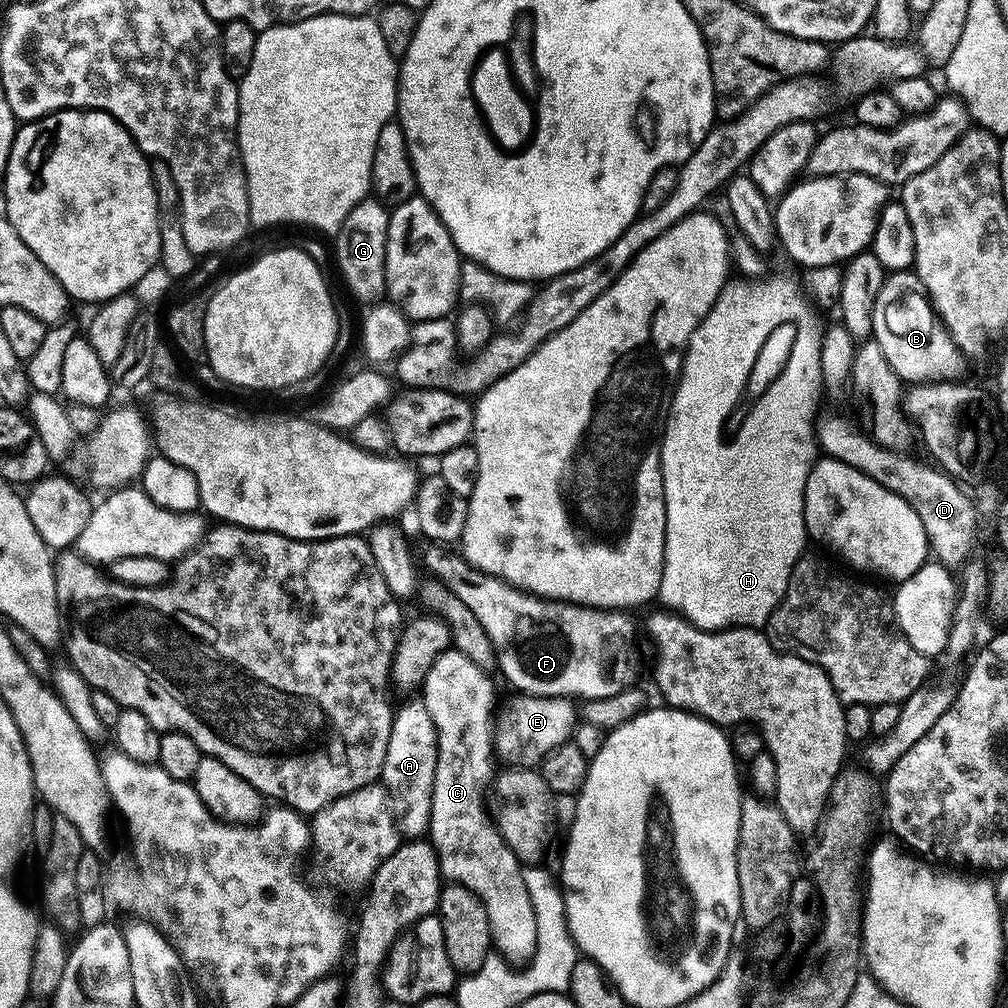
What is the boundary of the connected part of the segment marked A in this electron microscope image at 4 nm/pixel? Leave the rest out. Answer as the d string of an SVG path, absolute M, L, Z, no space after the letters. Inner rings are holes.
M416 698L416 700L408 700L404 705L395 709L392 717L392 729L390 730L390 746L386 748L386 762L380 771L380 780L385 788L388 790L388 795L394 805L395 811L398 813L398 823L401 833L408 838L420 838L428 831L428 823L430 822L430 802L434 794L434 770L438 766L438 730L434 730L434 721L430 718L430 710L426 710L423 699Z

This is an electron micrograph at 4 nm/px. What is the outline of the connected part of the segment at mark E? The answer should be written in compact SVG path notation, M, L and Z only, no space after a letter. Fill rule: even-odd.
M513 695L504 716L504 737L497 739L495 751L508 759L512 766L536 766L546 754L559 744L567 744L572 738L572 729L578 723L578 708L567 696L529 696Z

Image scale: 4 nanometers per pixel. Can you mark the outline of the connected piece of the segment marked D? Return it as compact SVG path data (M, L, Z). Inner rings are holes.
M828 412L816 421L816 443L825 457L846 462L846 466L854 466L854 470L862 470L874 482L886 486L898 498L910 502L914 514L922 518L922 526L926 526L926 538L931 555L949 570L961 567L960 563L968 556L972 548L972 515L978 509L973 497L968 496L955 484L949 473L915 460L908 452L895 452L886 446L876 443L871 435L855 419L839 416L836 412Z

